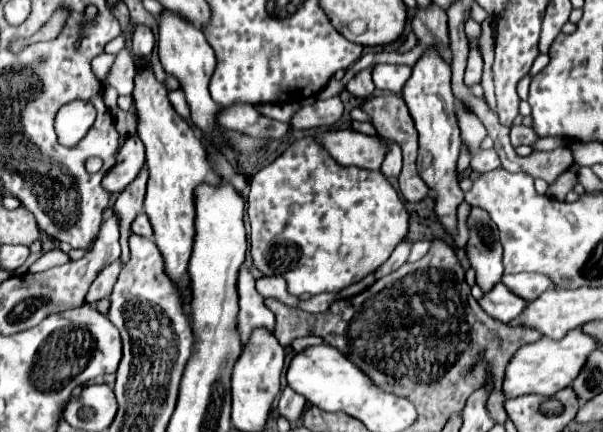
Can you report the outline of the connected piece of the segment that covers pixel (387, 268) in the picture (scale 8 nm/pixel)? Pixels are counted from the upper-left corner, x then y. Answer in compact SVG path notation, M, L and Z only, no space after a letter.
M403 241L403 243L399 243L399 247L391 253L391 257L389 257L389 261L385 263L385 265L381 265L377 271L375 271L375 279L381 279L381 277L385 277L385 275L389 275L389 273L393 273L395 269L399 269L405 261L407 261L407 257L409 257L409 251L411 251L411 243L409 241Z

